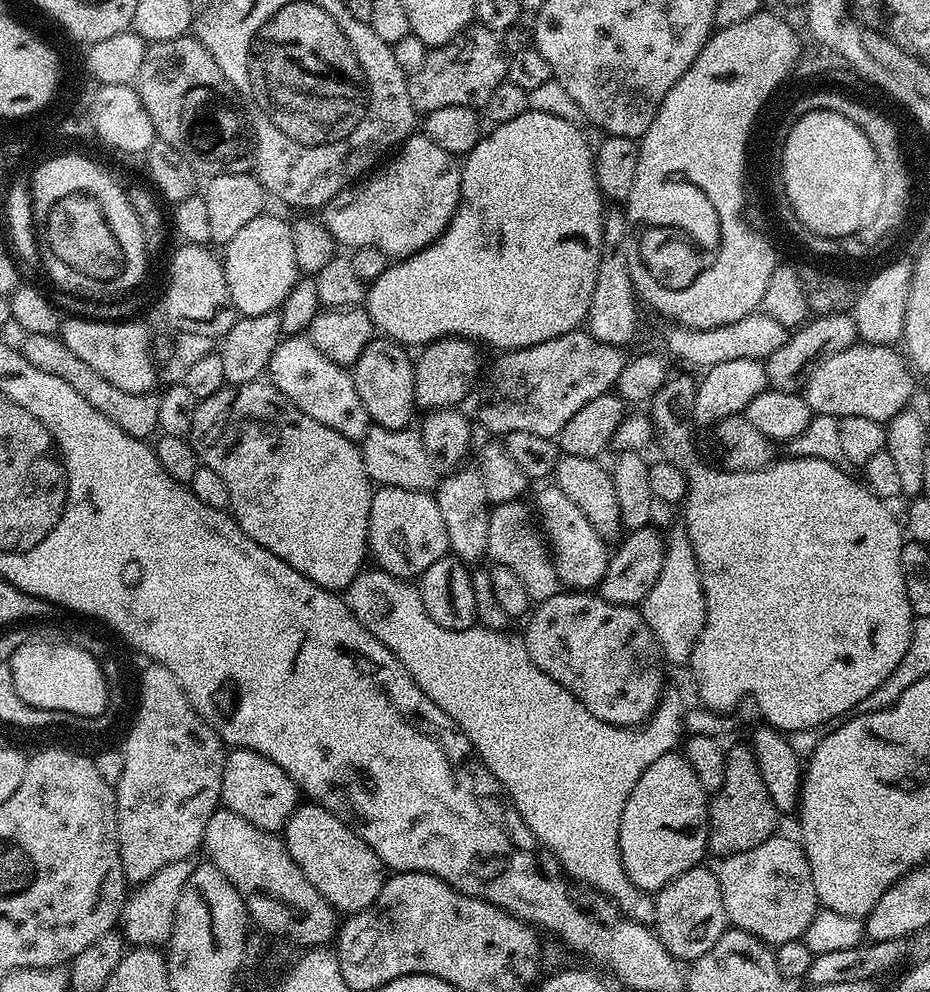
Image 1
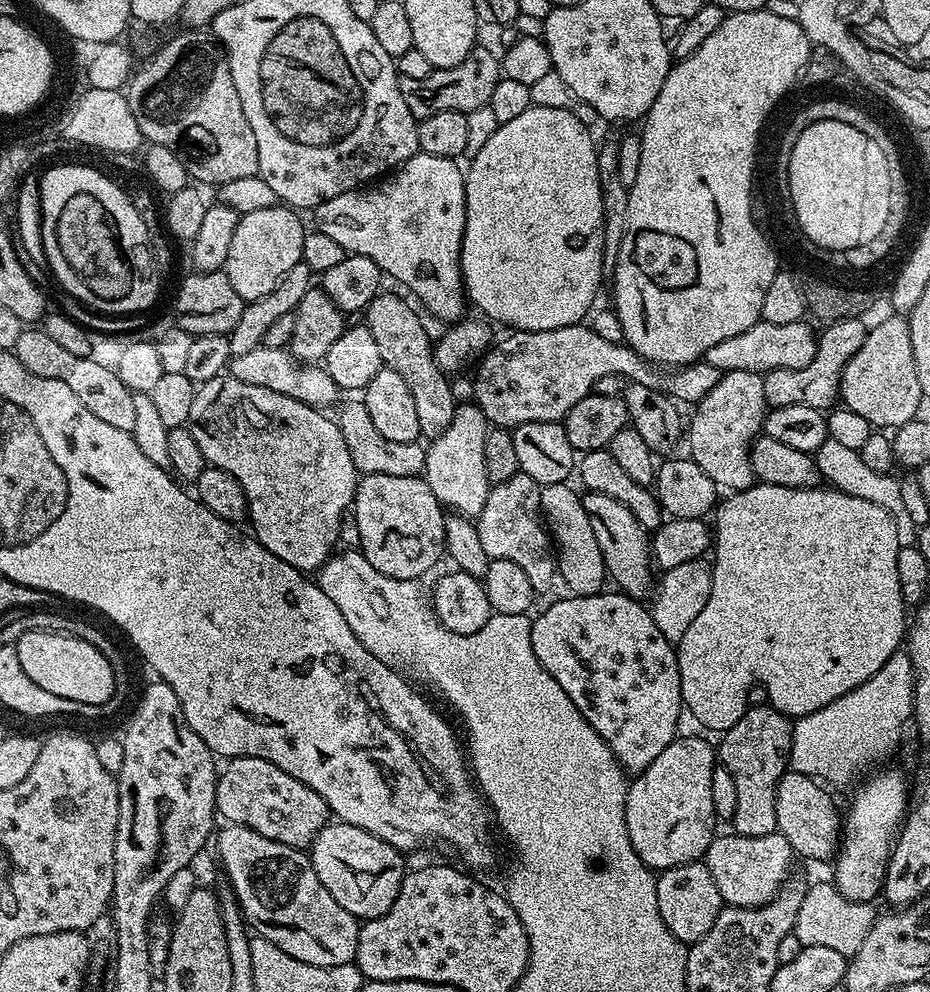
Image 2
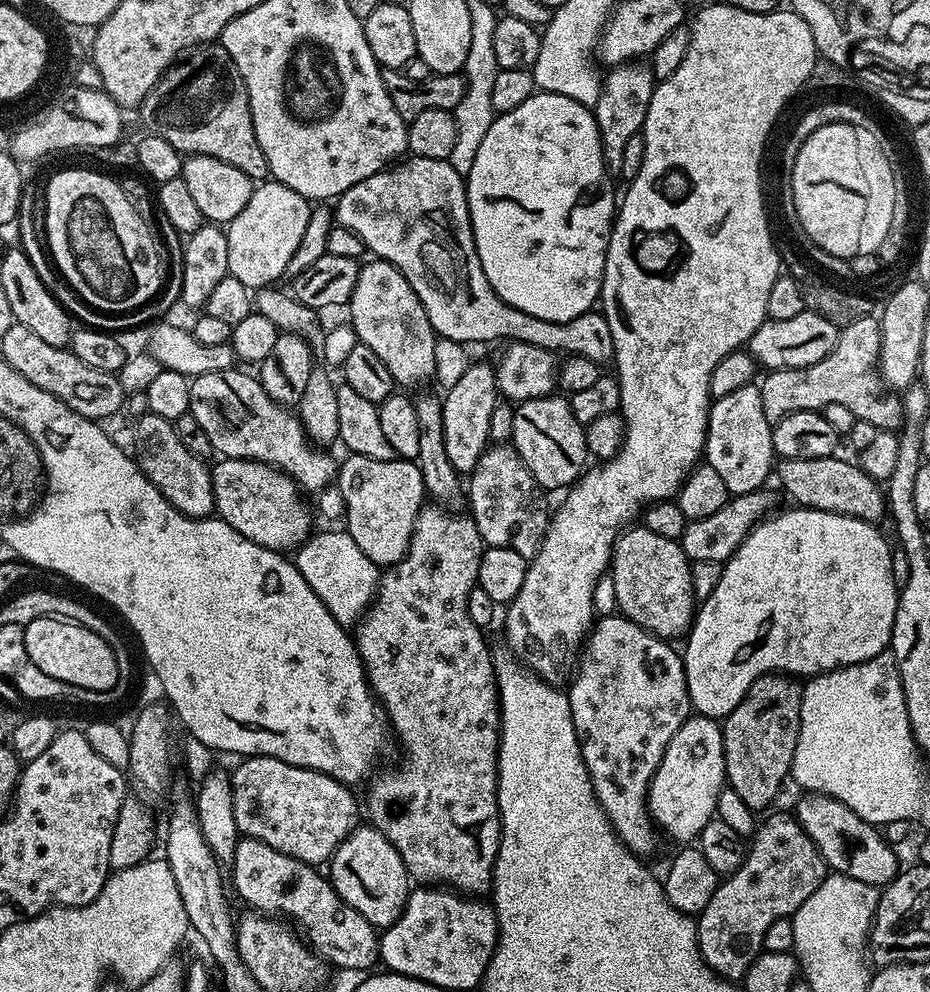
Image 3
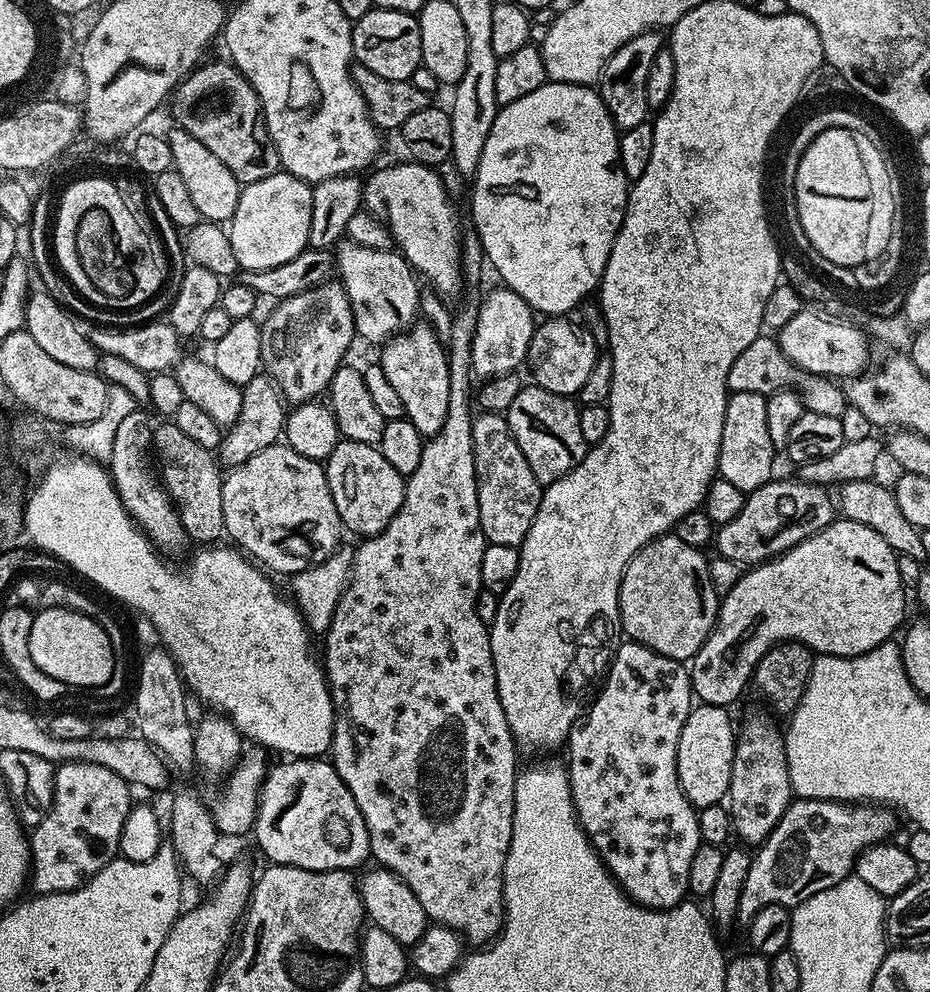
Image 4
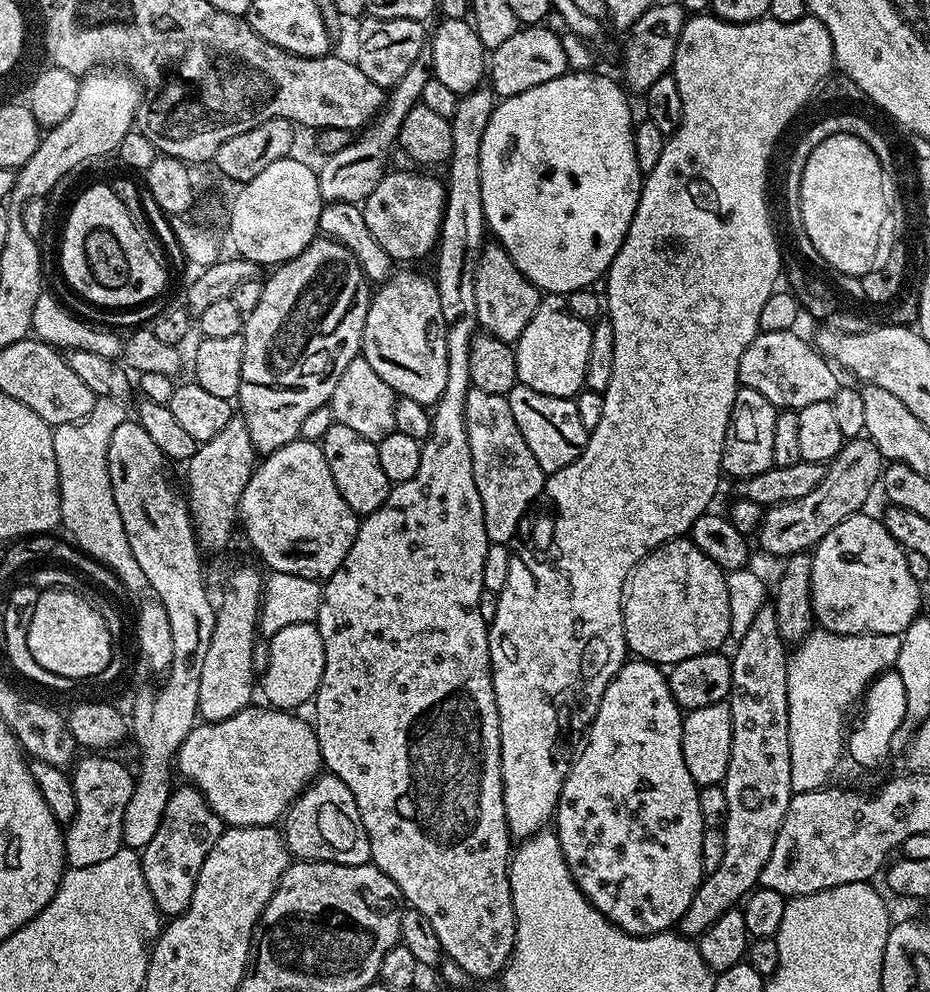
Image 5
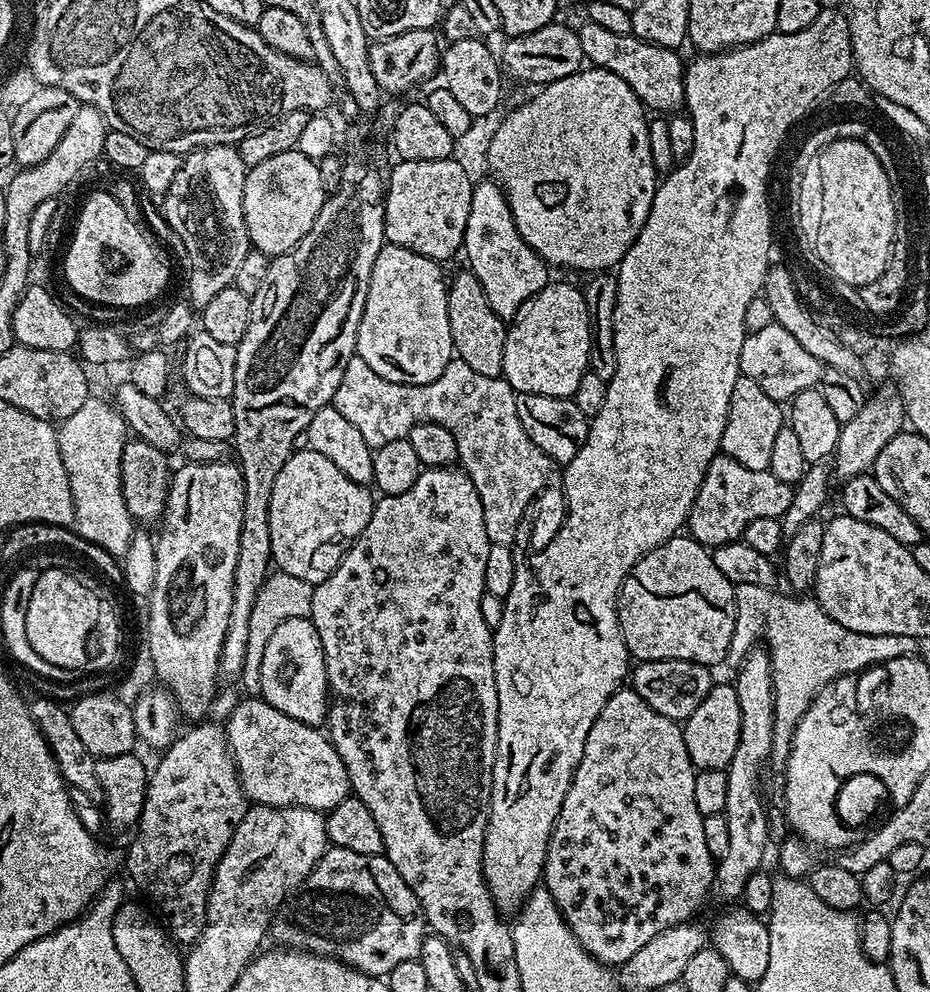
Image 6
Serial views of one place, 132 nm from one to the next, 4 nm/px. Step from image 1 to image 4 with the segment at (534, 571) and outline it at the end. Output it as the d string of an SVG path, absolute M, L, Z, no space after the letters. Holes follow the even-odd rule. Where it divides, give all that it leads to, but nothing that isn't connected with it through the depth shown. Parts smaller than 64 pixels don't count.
M481 411L472 422L472 445L478 486L478 514L487 543L519 548L532 525L540 505L542 486L526 462L526 454L518 450L507 415Z

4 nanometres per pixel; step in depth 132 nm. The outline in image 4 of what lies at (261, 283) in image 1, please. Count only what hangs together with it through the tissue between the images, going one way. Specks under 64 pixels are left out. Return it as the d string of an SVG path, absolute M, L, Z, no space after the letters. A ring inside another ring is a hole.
M283 170L241 187L237 209L226 231L234 258L243 271L261 272L282 266L282 262L290 262L290 258L309 247L312 191L313 185Z

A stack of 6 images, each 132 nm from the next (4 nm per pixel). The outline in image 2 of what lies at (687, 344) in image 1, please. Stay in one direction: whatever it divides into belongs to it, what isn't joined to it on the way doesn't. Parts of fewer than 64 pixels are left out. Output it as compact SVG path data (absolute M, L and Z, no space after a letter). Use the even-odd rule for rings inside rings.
M761 320L759 324L750 326L750 330L742 330L742 334L734 334L734 338L726 338L726 342L712 346L706 363L719 369L722 374L734 370L763 374L779 368L801 368L810 363L810 358L814 358L817 339L817 329L812 329L804 320L786 322L786 326L774 326L774 322Z

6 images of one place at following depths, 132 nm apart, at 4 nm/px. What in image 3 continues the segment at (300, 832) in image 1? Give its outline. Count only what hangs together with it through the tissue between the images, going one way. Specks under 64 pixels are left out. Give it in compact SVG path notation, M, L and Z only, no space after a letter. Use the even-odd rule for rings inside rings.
M357 826L336 848L330 861L330 879L343 900L377 930L389 928L402 914L408 901L410 877L398 850L377 828Z

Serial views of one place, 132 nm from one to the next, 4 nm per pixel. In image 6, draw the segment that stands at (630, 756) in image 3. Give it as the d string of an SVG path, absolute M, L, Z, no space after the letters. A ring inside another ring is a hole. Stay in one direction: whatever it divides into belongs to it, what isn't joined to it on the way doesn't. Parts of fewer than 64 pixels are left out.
M621 686L616 693L606 702L606 706L602 706L602 714L598 714L598 718L594 722L594 726L590 726L590 734L584 743L584 753L582 754L582 762L578 762L574 778L570 782L570 790L566 790L566 798L562 802L562 810L558 814L556 824L552 827L552 837L548 843L548 853L546 854L546 862L544 863L544 874L542 877L543 887L547 888L550 895L554 898L554 902L558 906L558 910L562 914L564 921L568 923L568 928L574 934L574 938L578 938L578 942L583 948L596 959L599 964L605 966L619 966L627 962L630 958L634 958L634 954L638 954L638 950L642 950L642 946L646 946L646 942L650 942L650 938L654 938L654 934L658 934L667 928L676 928L680 924L687 924L693 919L692 916L704 904L704 899L710 896L714 888L716 879L716 864L712 859L710 850L706 850L706 837L702 831L702 822L704 817L698 810L698 806L694 803L694 778L697 769L692 766L692 759L686 750L686 742L684 741L683 727L677 721L666 718L662 714L658 714L654 710L650 710L650 706L646 706L646 702L642 702L642 698L638 698L638 694L631 686Z

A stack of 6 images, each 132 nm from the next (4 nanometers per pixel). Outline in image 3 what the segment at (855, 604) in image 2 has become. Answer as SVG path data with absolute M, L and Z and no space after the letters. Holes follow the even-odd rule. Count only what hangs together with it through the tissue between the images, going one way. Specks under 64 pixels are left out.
M799 506L790 508L792 509L789 512L777 511L775 514L769 515L752 528L736 552L721 567L718 586L714 586L712 593L697 607L692 627L688 629L686 639L683 641L685 644L684 648L682 647L682 655L688 697L693 709L699 715L713 718L729 716L734 710L734 706L738 706L738 702L742 702L746 690L750 690L750 686L759 676L769 674L787 674L792 678L820 676L823 672L832 672L845 664L866 662L878 653L885 651L892 643L894 614L898 606L898 589L894 582L894 570L892 569L893 549L888 548L883 534L878 530L880 528L875 523L859 520L858 517L843 516L840 513L828 513Z

